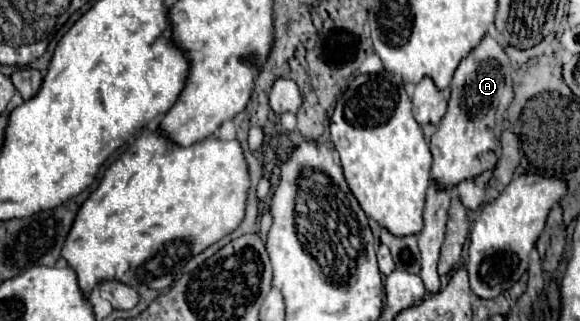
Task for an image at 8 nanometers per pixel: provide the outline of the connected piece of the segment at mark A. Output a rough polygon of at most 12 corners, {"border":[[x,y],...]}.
{"border":[[485,38],[459,62],[431,178],[495,168],[513,66]]}

